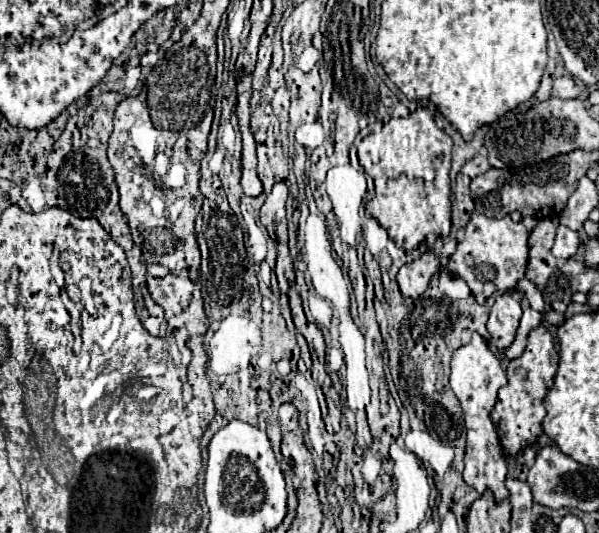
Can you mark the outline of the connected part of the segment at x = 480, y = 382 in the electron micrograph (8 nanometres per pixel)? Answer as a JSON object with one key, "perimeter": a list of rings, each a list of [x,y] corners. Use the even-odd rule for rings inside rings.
{"perimeter":[[[473,333],[471,341],[459,349],[455,349],[451,359],[451,377],[449,377],[451,389],[457,395],[463,413],[465,413],[465,429],[467,429],[467,451],[465,451],[465,471],[463,479],[467,485],[471,485],[477,493],[483,493],[485,489],[491,489],[495,499],[505,499],[507,487],[505,487],[505,475],[507,475],[507,463],[503,455],[503,447],[499,441],[497,427],[493,425],[489,413],[497,403],[497,391],[507,383],[505,371],[501,369],[499,359],[489,351],[487,343],[479,333]]]}

